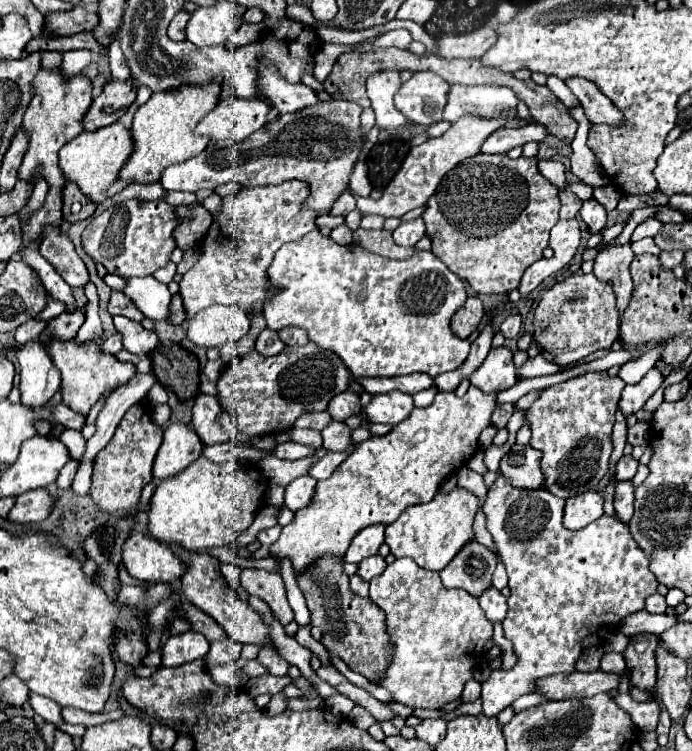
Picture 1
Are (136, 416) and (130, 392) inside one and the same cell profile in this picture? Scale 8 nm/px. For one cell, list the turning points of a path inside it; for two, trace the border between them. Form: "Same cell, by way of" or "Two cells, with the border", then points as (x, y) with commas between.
Two cells, with the border (94, 462), (99, 451), (102, 451), (111, 442), (120, 420), (123, 419), (123, 415), (126, 415), (126, 412), (132, 406), (143, 401)

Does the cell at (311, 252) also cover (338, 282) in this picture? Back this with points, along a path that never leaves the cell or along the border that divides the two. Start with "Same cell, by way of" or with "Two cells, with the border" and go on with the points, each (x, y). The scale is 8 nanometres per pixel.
Same cell, by way of (317, 274)

